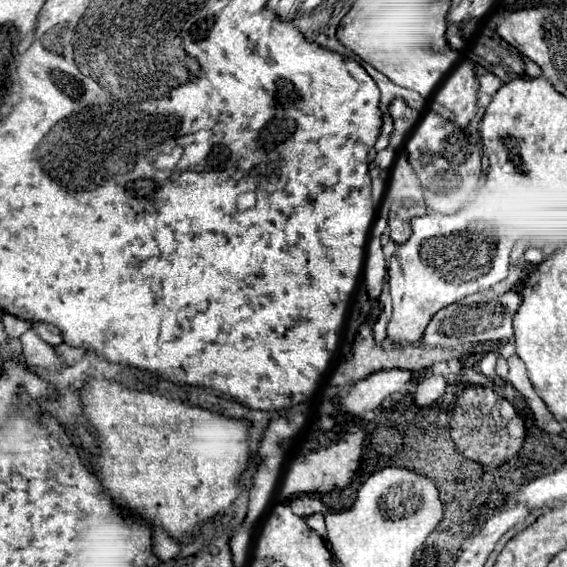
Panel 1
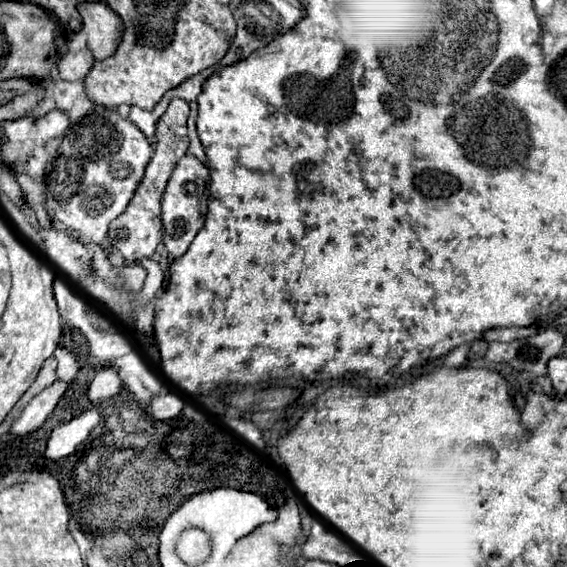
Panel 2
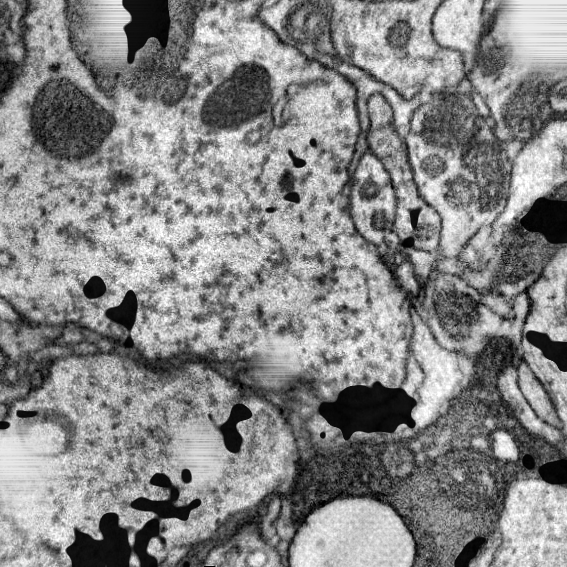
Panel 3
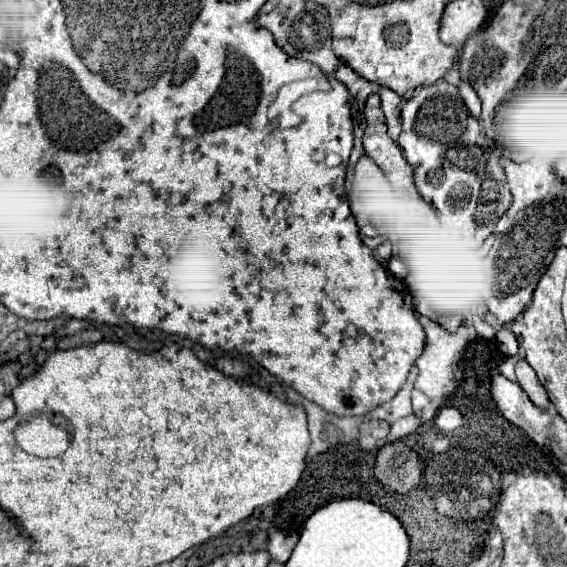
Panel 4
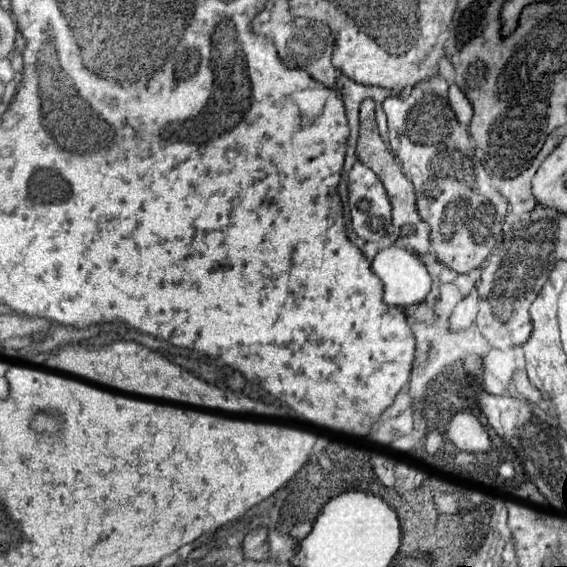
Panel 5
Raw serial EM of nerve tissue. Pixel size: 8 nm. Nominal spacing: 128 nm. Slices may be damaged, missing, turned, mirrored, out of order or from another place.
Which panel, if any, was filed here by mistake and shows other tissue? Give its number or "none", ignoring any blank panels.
none

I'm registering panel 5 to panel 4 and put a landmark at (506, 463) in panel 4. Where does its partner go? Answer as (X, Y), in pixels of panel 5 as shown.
(501, 481)

